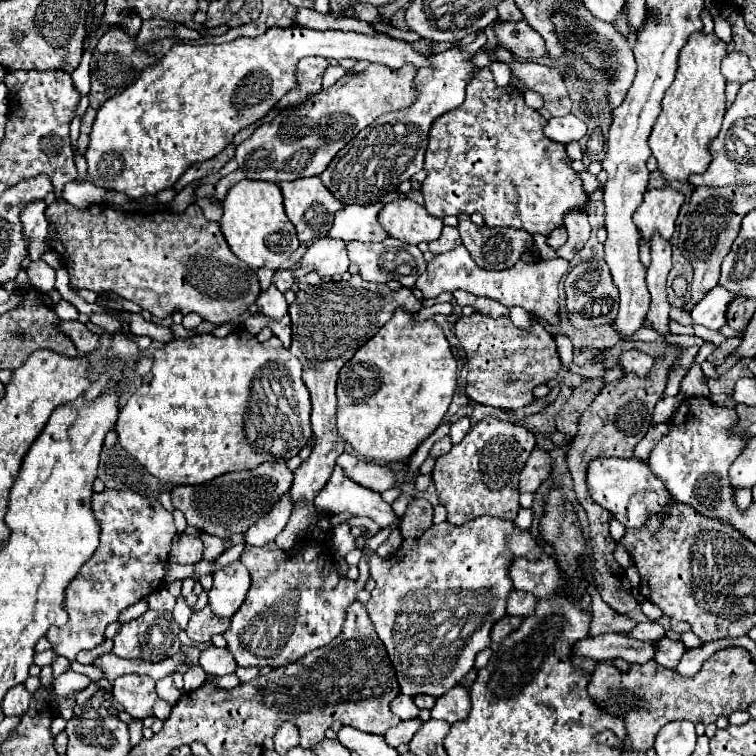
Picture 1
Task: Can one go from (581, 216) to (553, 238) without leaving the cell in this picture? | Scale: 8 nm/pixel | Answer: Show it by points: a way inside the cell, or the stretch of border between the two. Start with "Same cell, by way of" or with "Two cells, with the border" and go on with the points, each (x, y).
Two cells, with the border (556, 250), (561, 248), (561, 246), (564, 246), (564, 243), (567, 241), (568, 238), (567, 227), (563, 224)

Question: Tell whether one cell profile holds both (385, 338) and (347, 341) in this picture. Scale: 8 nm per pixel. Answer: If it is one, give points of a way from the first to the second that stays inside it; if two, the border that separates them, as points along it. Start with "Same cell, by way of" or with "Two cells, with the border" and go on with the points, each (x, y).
Two cells, with the border (342, 368), (353, 357), (353, 354), (356, 354), (356, 351), (362, 345), (365, 345), (385, 324), (388, 324), (388, 321), (392, 320), (394, 312)

